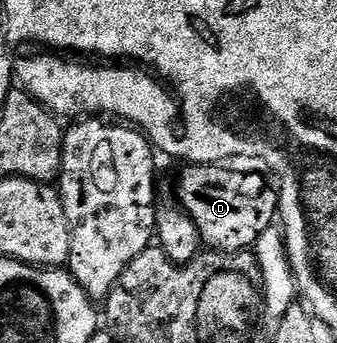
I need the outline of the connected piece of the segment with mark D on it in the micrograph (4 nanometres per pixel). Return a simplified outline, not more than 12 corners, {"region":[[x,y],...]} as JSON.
{"region":[[184,168],[179,205],[209,251],[255,247],[278,218],[260,174]]}

